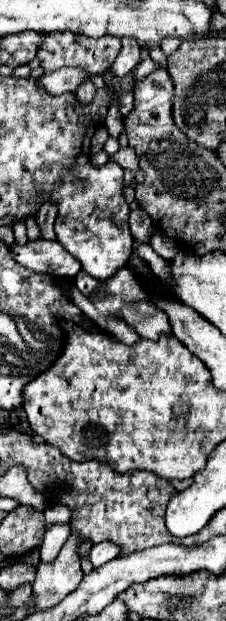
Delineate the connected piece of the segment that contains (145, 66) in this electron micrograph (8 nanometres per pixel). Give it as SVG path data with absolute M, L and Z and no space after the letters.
M145 58L135 70L133 70L133 84L135 82L141 82L143 78L147 78L151 72L157 70L157 64L151 60L151 58Z

